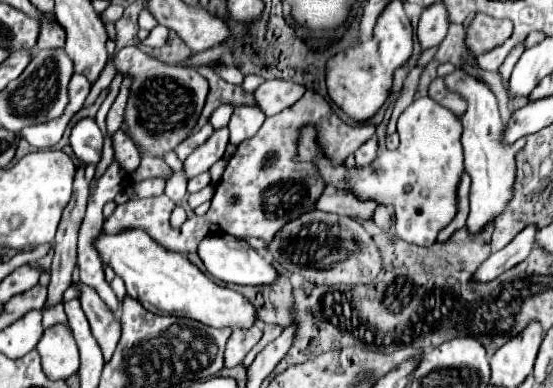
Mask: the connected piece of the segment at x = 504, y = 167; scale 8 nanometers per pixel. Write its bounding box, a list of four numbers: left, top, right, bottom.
[443,67,525,231]

